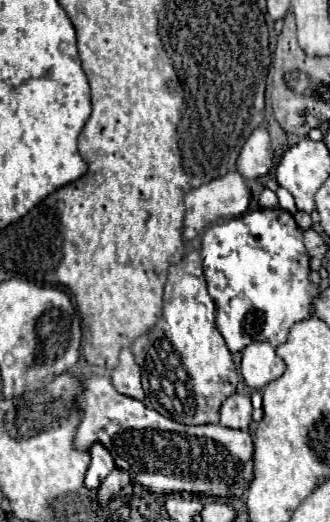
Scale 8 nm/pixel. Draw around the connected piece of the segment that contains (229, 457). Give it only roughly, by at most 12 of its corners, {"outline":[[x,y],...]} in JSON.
{"outline":[[81,372],[75,448],[151,494],[243,496],[253,440]]}

